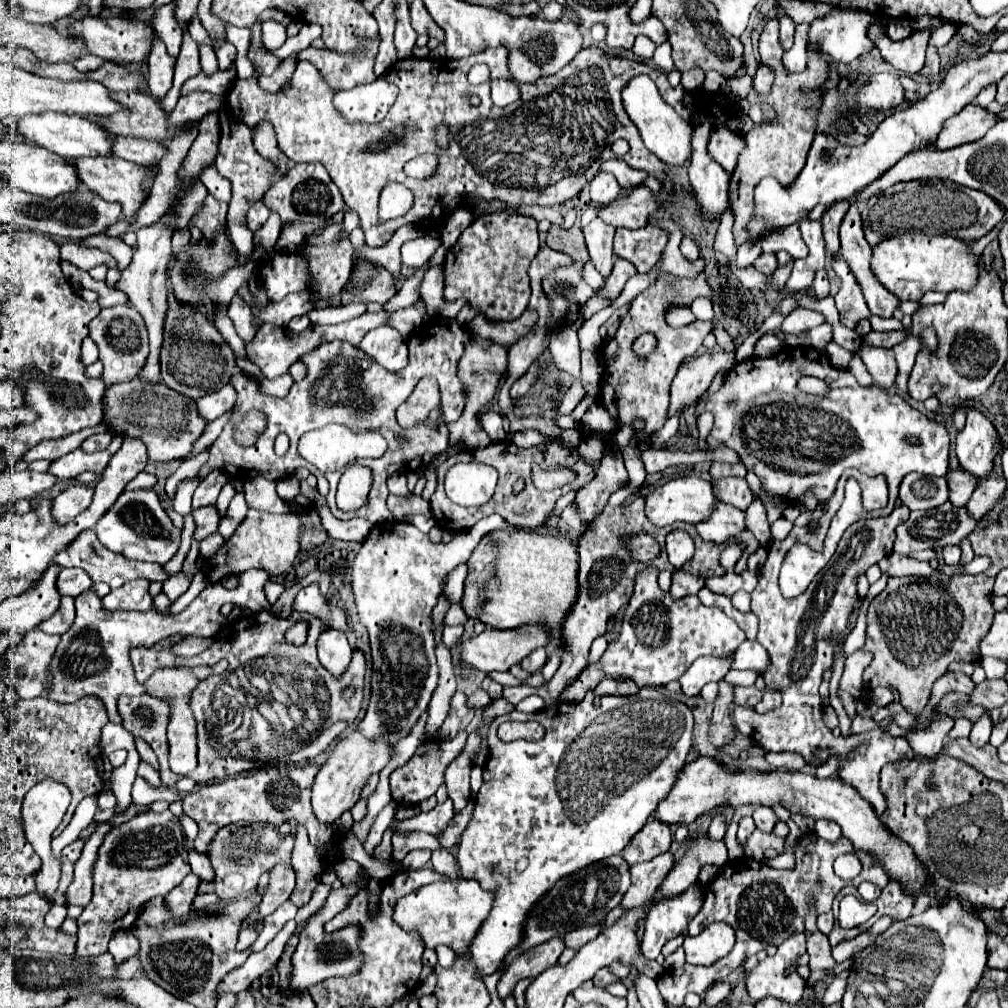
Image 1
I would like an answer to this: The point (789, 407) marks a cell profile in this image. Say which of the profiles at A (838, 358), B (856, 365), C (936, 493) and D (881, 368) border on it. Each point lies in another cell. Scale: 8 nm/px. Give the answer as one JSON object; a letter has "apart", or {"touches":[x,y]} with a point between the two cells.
{"A":{"touches":[831,363]},"B":{"touches":[856,379]},"C":{"touches":[917,472]},"D":{"touches":[882,388]}}

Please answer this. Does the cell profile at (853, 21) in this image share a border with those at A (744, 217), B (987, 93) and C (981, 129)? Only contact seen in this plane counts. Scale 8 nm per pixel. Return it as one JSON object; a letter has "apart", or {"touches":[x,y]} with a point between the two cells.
{"A":{"touches":[823,57]},"B":"apart","C":"apart"}

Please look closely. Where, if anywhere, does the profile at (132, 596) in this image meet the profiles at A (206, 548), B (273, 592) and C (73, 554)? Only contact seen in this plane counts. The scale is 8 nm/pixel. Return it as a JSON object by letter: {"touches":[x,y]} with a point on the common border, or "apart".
{"A":"apart","B":"apart","C":{"touches":[129,581]}}

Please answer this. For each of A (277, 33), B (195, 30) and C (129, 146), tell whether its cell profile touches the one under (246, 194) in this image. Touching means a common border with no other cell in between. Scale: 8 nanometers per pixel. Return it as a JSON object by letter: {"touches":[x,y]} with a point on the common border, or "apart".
{"A":"apart","B":"apart","C":"apart"}

